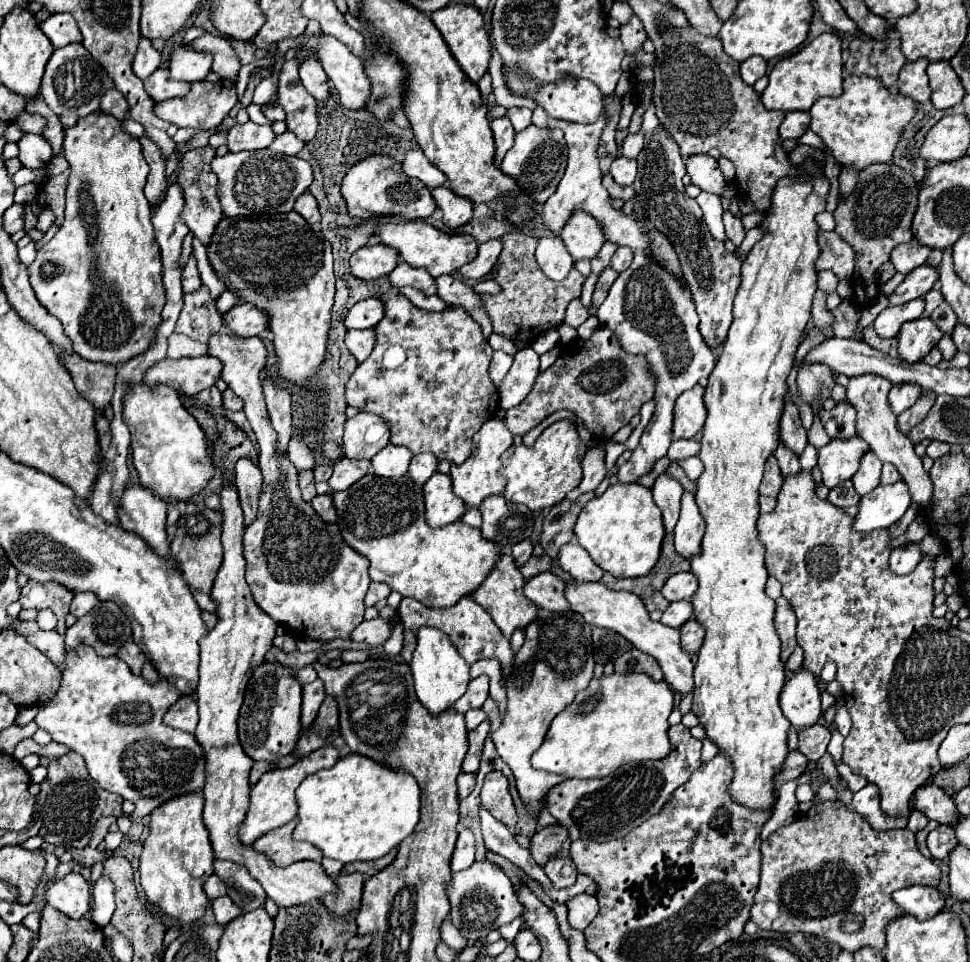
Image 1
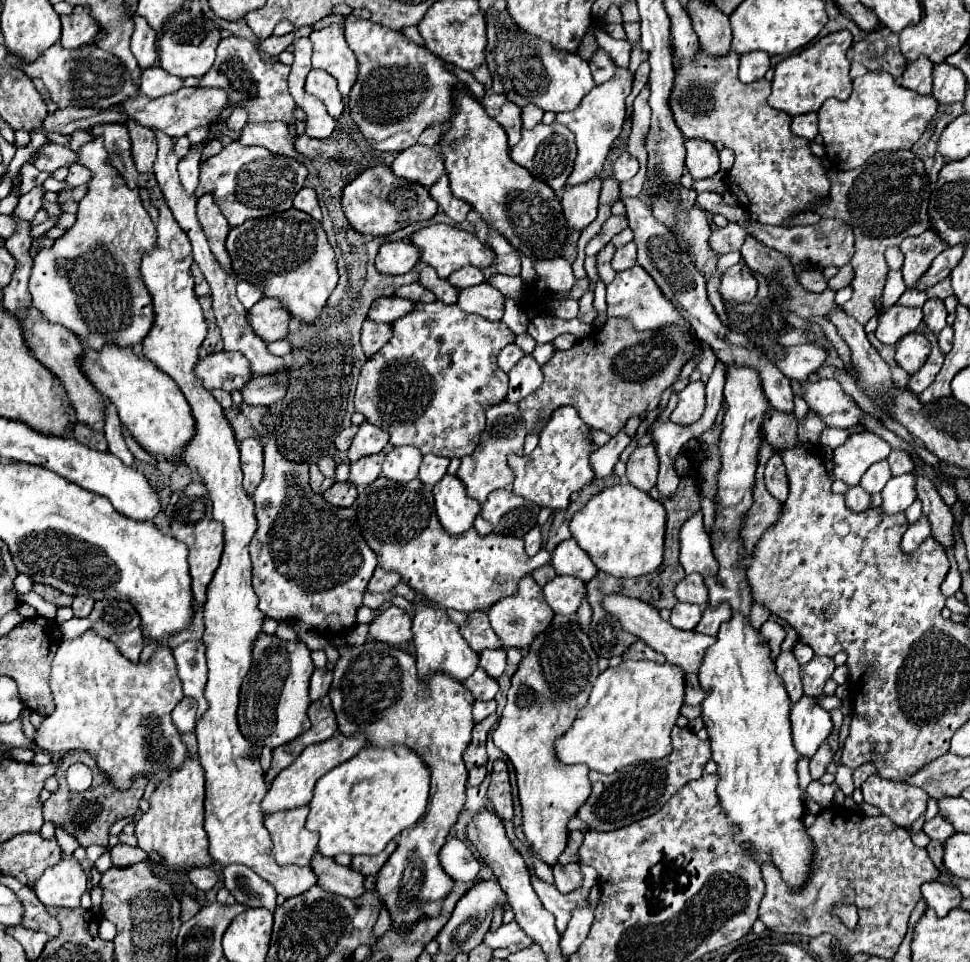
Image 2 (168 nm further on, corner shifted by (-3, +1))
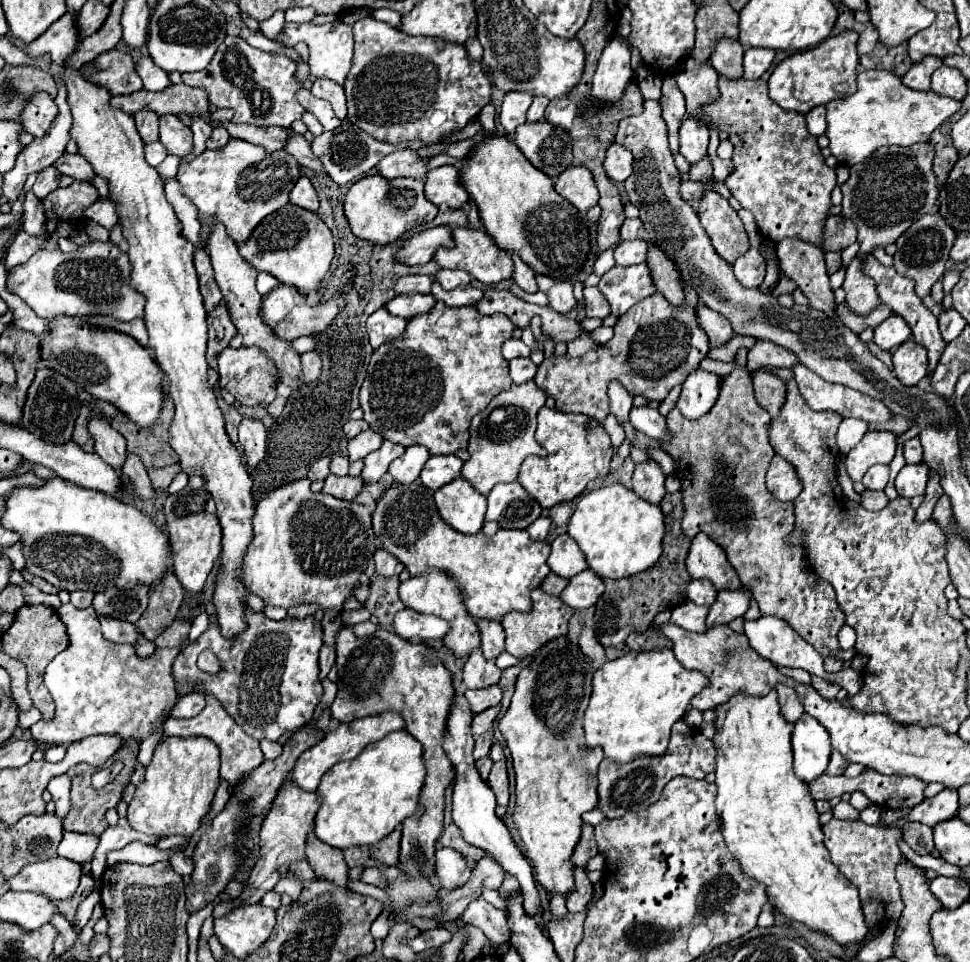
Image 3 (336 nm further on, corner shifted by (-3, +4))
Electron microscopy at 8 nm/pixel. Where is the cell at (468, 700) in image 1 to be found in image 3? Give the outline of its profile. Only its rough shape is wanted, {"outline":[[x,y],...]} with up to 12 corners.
{"outline":[[476,648],[464,664],[464,684],[498,684],[502,670]]}

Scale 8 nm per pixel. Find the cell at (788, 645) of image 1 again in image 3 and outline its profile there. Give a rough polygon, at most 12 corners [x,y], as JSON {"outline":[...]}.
{"outline":[[778,684],[778,702],[788,722],[796,722],[804,706],[794,686]]}

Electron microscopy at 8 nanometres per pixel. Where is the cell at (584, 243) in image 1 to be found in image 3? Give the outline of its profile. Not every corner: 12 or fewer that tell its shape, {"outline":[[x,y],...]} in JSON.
{"outline":[[582,166],[556,178],[556,192],[580,212],[598,204],[598,188]]}

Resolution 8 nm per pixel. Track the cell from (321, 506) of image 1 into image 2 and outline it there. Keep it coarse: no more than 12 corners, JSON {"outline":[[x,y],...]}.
{"outline":[[334,483],[322,497],[336,507],[350,507],[358,491],[352,483]]}

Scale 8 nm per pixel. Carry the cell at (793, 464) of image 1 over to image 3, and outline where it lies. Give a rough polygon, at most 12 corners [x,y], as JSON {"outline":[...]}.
{"outline":[[760,368],[754,374],[758,404],[776,418],[786,400],[786,384]]}

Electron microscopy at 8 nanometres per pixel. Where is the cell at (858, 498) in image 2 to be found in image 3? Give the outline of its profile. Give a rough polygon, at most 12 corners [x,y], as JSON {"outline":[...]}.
{"outline":[[864,490],[860,504],[866,510],[882,510],[888,504],[884,492]]}

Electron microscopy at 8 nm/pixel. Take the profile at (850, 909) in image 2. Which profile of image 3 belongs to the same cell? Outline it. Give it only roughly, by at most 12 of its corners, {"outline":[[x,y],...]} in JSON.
{"outline":[[776,690],[716,706],[716,814],[790,920],[864,940],[806,782],[828,730]]}

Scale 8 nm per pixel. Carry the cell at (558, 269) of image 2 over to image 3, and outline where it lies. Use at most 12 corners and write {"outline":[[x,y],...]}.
{"outline":[[536,274],[552,310],[564,314],[576,304],[572,280]]}

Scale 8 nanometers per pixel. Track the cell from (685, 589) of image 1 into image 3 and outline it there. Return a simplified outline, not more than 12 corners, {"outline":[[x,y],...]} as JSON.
{"outline":[[692,580],[686,598],[698,606],[716,600],[716,588],[708,580]]}

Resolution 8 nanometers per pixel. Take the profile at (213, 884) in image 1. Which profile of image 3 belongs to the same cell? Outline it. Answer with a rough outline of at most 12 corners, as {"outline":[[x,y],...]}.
{"outline":[[182,852],[172,854],[170,862],[180,876],[194,870],[192,858]]}

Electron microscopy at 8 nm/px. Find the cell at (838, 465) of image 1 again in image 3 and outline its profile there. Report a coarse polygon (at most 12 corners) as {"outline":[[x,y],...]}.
{"outline":[[868,430],[846,454],[852,482],[862,480],[872,464],[890,464],[896,436]]}

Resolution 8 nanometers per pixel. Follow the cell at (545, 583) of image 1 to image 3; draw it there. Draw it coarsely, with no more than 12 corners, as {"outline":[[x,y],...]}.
{"outline":[[592,570],[568,580],[560,600],[574,610],[594,606],[604,584]]}

